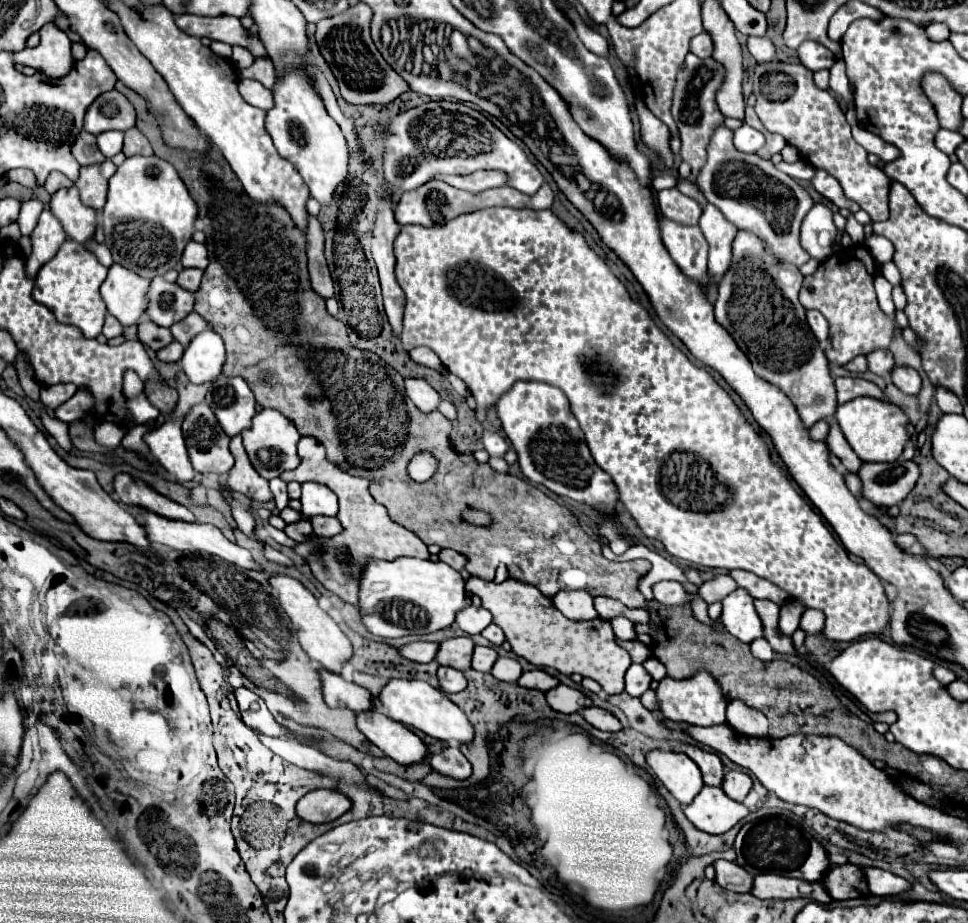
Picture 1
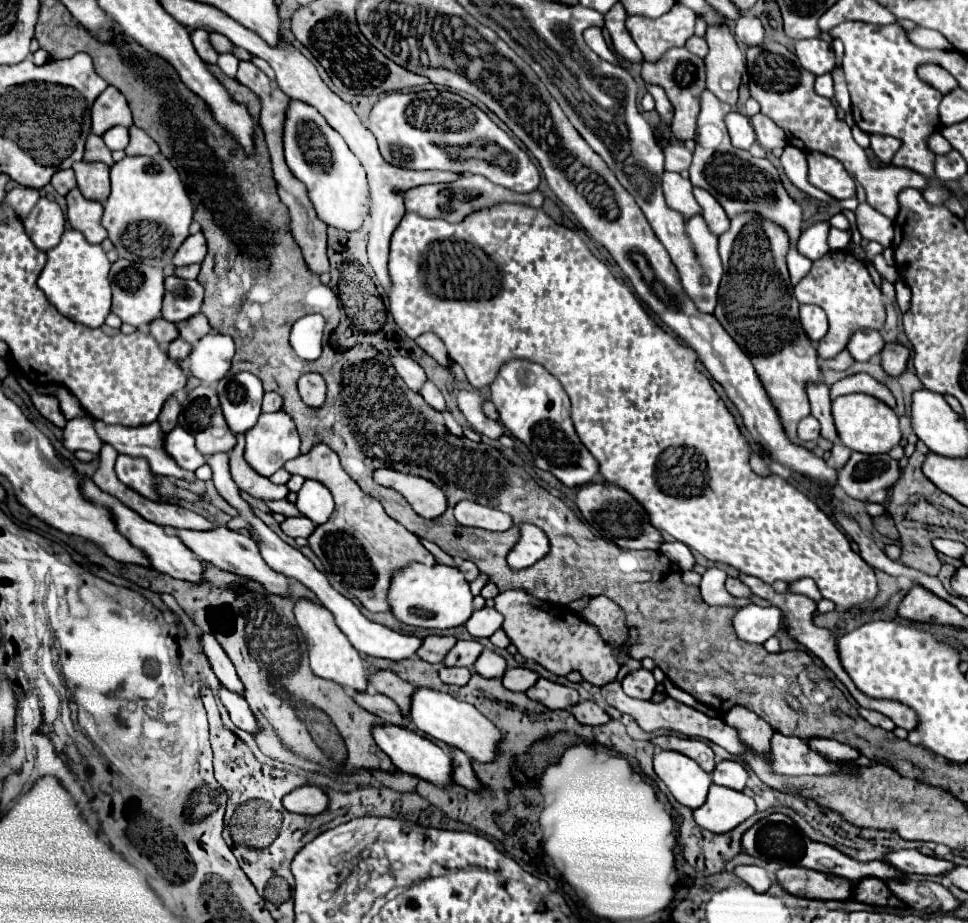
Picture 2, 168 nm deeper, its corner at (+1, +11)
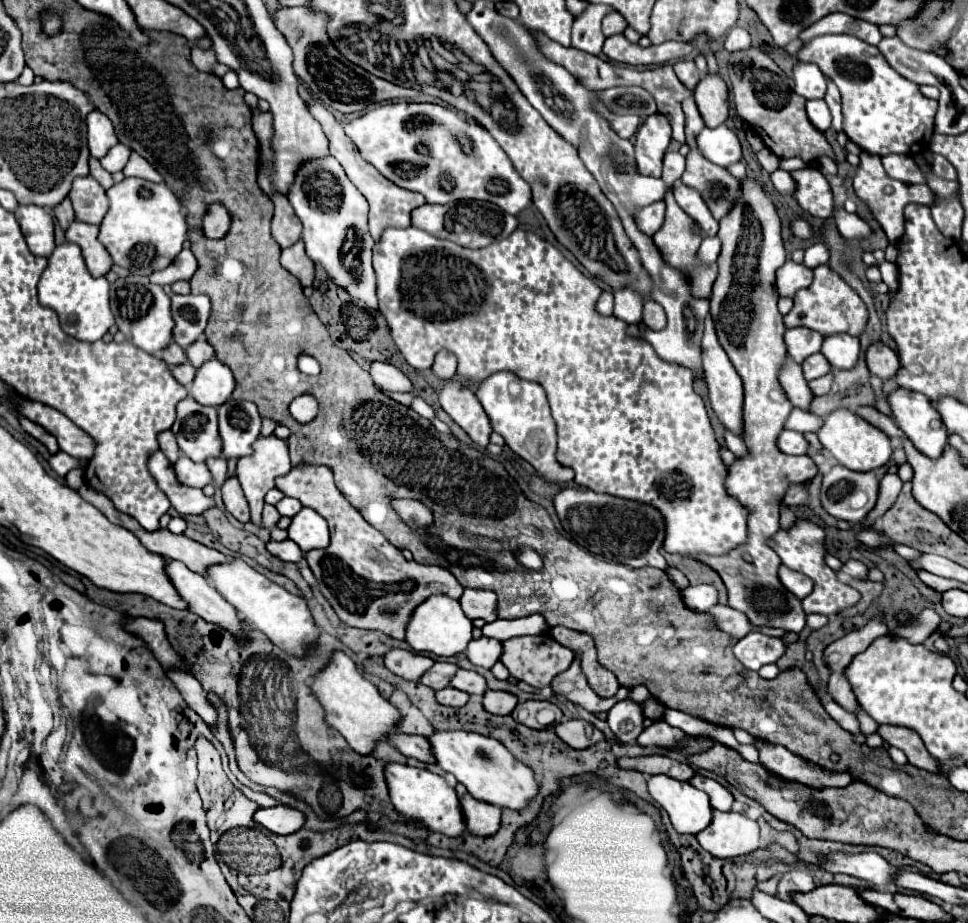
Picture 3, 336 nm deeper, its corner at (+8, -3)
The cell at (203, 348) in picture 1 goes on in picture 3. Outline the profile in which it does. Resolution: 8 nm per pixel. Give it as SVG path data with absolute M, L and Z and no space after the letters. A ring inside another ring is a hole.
M216 358L206 360L196 370L194 382L190 384L188 390L196 402L204 406L220 406L222 402L228 400L228 396L234 390L232 370Z

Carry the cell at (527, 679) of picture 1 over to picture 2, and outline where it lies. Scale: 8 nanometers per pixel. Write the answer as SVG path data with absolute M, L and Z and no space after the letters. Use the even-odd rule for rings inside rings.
M511 668L503 674L501 682L507 690L511 692L525 692L527 688L531 688L537 682L537 674L533 670L525 670L525 668Z

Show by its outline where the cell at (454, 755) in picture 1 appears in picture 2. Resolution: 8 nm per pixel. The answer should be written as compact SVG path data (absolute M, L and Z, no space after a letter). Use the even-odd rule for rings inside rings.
M455 750L455 758L453 758L453 780L457 784L461 784L463 788L471 790L471 792L481 792L483 784L477 782L471 760L465 756L465 752Z

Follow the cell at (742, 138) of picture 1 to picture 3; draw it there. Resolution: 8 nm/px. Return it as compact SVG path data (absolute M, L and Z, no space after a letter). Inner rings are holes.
M728 126L704 128L698 134L700 152L718 166L730 166L742 158L742 148L738 136Z

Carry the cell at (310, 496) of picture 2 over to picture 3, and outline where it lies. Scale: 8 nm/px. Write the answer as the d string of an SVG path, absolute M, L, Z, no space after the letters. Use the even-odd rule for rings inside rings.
M304 506L288 526L288 538L292 538L302 552L312 548L326 548L330 542L328 522L312 508Z

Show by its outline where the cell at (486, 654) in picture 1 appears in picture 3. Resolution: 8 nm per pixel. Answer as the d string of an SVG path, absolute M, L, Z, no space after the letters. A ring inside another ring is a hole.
M436 662L424 676L422 676L422 684L430 686L432 690L442 690L450 684L452 676L458 672L458 666L452 662Z

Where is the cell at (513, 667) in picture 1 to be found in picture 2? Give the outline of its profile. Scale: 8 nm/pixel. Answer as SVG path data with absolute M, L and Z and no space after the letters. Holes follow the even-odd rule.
M483 650L475 662L475 672L479 672L485 678L501 678L505 668L507 668L505 660L491 650Z

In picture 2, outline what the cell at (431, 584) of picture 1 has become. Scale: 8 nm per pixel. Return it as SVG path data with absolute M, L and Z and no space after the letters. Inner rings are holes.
M409 564L401 572L397 572L391 580L389 604L397 620L417 628L449 630L463 626L465 620L469 620L469 616L473 614L473 594L467 580L457 568L445 564L437 564L433 568L423 564Z

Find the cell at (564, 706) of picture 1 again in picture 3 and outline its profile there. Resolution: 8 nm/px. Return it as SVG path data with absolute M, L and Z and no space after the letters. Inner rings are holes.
M528 700L528 702L518 704L518 706L512 710L512 718L518 720L520 724L526 724L526 726L530 726L530 728L540 730L540 728L544 728L544 726L536 720L536 716L538 716L538 712L544 710L544 708L556 712L556 722L562 720L562 710L560 710L556 704L552 704L552 702L542 702L542 700Z

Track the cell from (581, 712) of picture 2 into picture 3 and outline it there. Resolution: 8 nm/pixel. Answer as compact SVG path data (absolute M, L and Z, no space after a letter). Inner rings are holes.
M566 720L554 726L554 732L572 748L588 748L600 740L604 740L604 734L594 728L590 722L586 720Z

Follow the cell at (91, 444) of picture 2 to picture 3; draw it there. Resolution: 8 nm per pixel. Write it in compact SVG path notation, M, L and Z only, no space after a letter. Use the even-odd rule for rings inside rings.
M58 450L56 454L52 454L48 462L50 462L52 470L54 470L58 476L66 476L70 470L74 470L74 468L84 468L84 466L86 466L86 462L70 458L70 454L66 454L64 450Z

